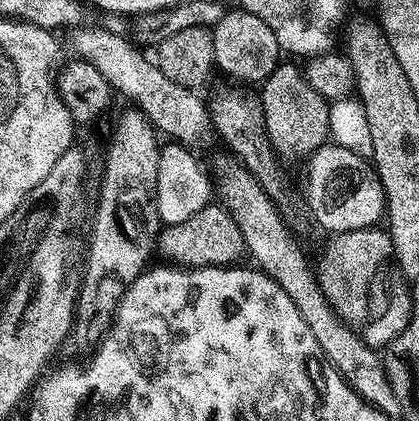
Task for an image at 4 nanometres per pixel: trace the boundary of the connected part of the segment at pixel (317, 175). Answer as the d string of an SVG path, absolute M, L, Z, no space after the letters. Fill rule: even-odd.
M327 142L322 145L321 148L317 148L316 151L310 153L308 157L308 163L310 163L310 169L306 172L306 200L310 203L310 212L314 215L314 220L316 223L322 227L322 230L326 232L330 231L356 231L361 228L372 228L379 223L378 219L383 219L384 213L386 211L386 197L382 194L382 183L378 177L377 172L371 170L372 164L367 157L360 155L355 149L345 148L341 142ZM350 172L362 172L358 177L355 178L354 184L350 184Z

